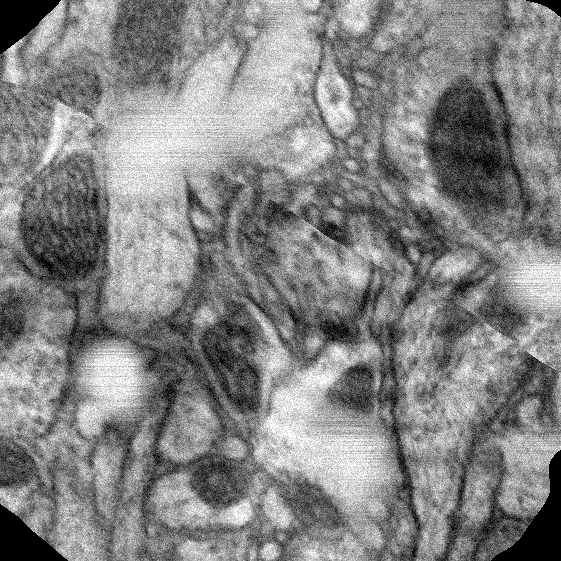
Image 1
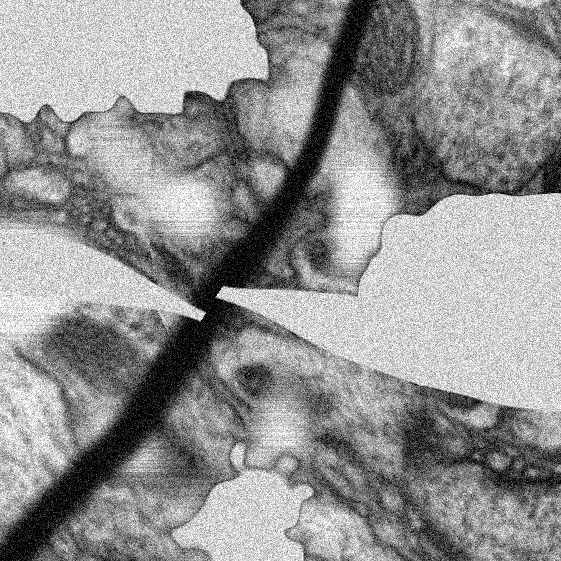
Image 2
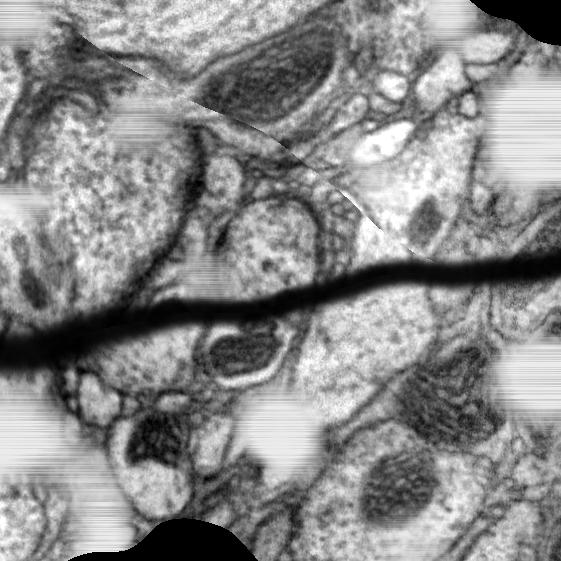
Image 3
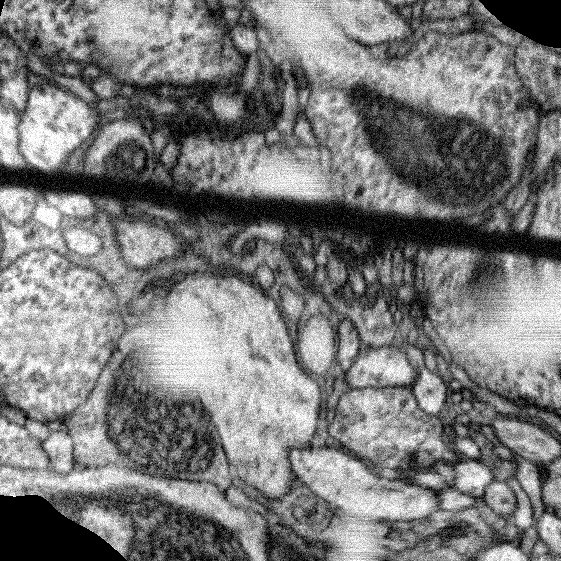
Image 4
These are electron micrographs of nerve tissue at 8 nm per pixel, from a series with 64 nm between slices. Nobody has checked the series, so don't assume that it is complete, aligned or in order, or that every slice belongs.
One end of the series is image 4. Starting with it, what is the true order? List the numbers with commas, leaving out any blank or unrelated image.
4, 2, 1, 3

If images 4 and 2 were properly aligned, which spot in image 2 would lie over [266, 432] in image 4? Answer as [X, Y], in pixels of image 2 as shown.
[281, 78]

